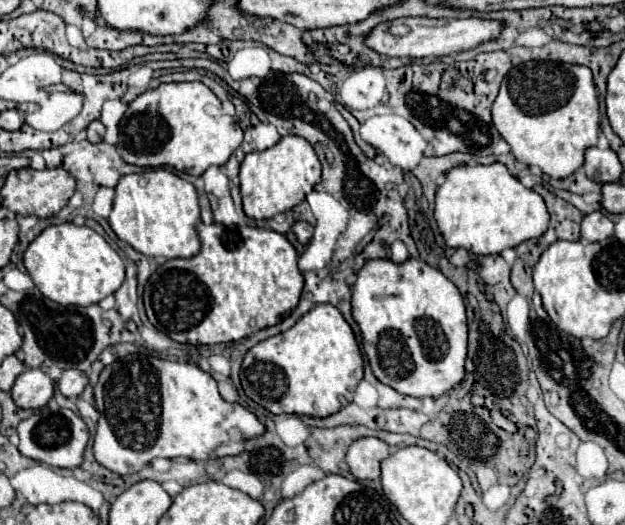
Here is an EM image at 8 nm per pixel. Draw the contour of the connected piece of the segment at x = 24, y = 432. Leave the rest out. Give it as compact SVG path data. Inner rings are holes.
M48 409L36 411L28 419L20 421L18 425L18 451L24 457L30 457L34 461L46 463L50 467L60 467L60 469L74 469L82 463L84 449L88 443L88 427L86 423L70 409L60 409L58 413L50 413Z

